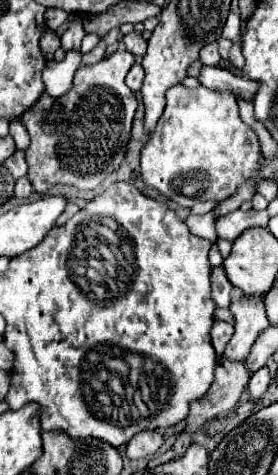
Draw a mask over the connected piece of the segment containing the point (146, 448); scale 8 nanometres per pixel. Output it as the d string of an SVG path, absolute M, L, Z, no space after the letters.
M143 431L125 445L125 455L129 459L143 459L155 455L157 449L163 445L163 441L165 437L159 431Z

